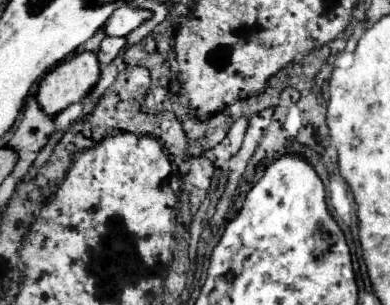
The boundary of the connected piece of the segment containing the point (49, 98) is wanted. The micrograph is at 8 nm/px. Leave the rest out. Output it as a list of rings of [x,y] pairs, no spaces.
[[[79,52],[59,62],[45,74],[39,84],[37,100],[47,114],[57,114],[81,100],[81,96],[97,84],[99,62],[95,52]]]

